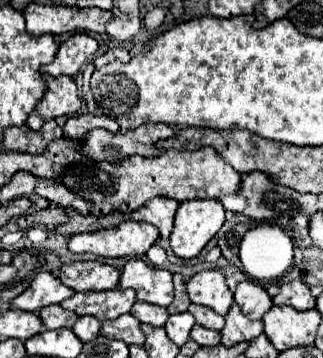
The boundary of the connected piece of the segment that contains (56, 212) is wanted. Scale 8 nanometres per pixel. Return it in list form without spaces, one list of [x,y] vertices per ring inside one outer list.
[[[50,203],[46,209],[38,211],[38,213],[32,213],[32,215],[24,215],[18,219],[18,223],[22,227],[32,227],[32,225],[42,225],[42,227],[56,227],[60,223],[66,223],[68,221],[68,215],[64,211],[64,207],[56,205],[56,203]]]

